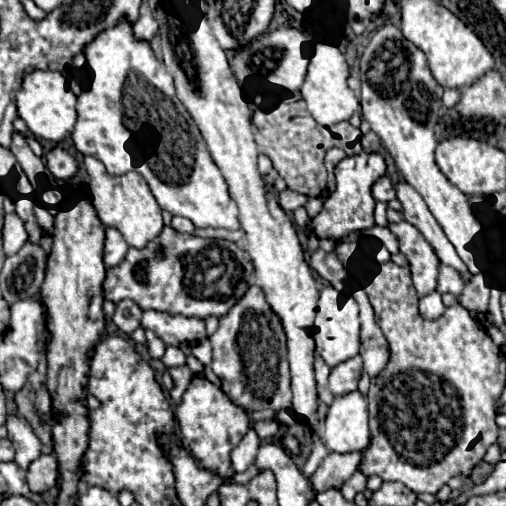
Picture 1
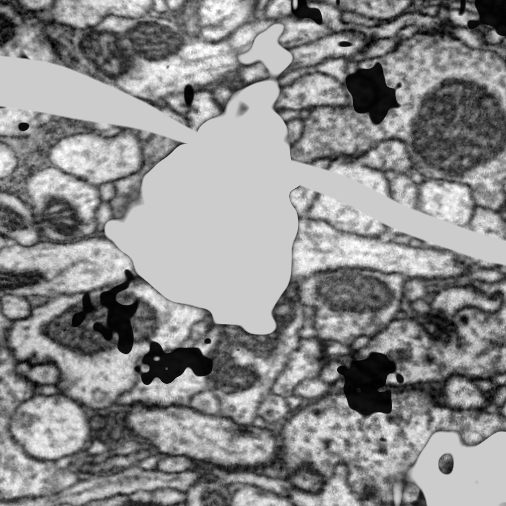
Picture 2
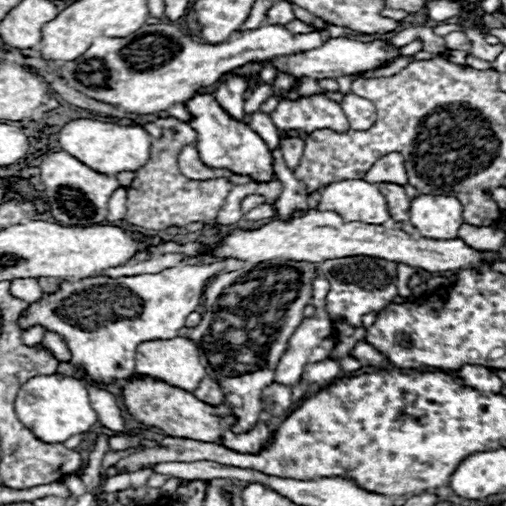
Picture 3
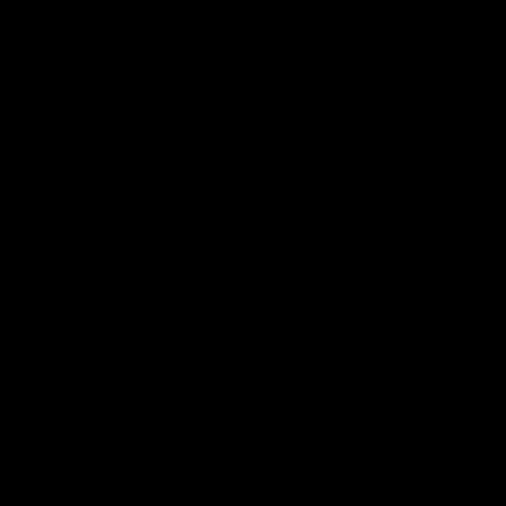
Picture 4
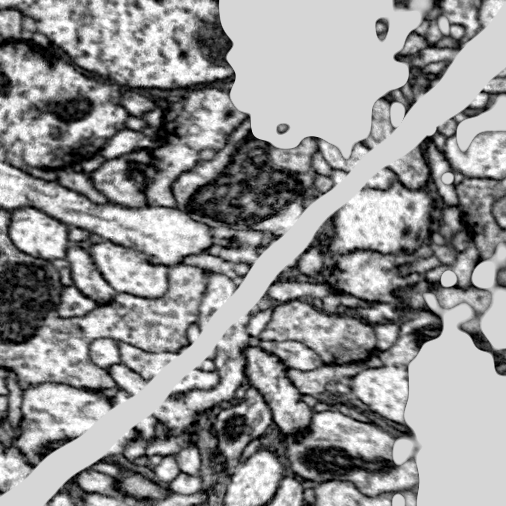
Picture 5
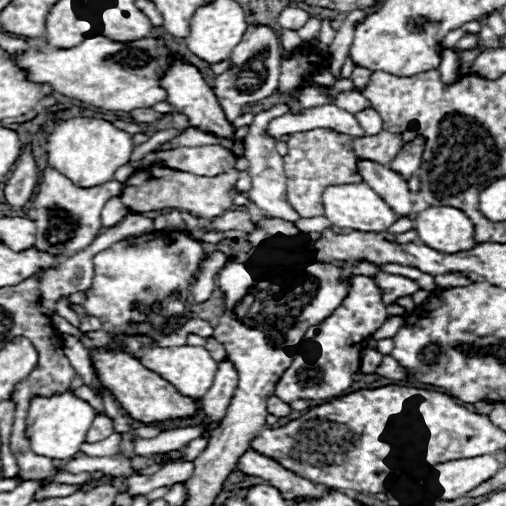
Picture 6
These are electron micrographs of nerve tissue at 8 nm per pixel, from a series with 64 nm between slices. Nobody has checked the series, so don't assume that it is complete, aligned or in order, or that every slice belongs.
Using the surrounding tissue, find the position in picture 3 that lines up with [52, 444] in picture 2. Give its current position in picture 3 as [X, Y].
[60, 421]

